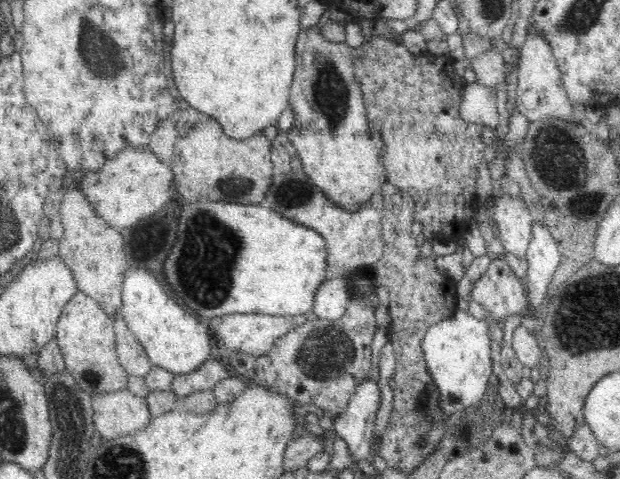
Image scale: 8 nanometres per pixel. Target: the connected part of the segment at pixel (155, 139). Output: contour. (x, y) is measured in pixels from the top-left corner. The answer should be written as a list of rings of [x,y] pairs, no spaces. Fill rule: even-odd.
[[[172,116],[166,119],[166,121],[160,121],[156,126],[156,129],[149,137],[147,147],[149,150],[161,160],[162,163],[170,163],[173,156],[174,142],[177,137],[182,133],[180,128],[180,122],[178,116]],[[176,123],[176,128],[175,128]]]

